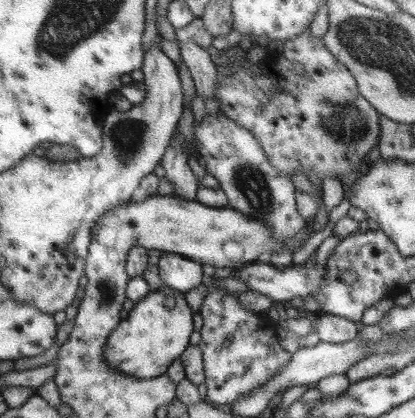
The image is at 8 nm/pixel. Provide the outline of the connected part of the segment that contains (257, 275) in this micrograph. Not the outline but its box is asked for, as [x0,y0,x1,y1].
[236,234,342,302]

